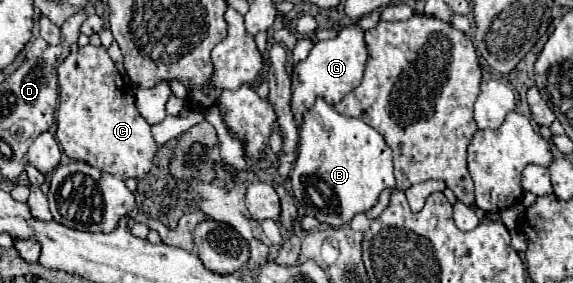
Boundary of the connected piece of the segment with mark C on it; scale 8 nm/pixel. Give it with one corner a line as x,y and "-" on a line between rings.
83,46
79,52
69,54
59,66
57,66
57,76
59,76
59,108
57,108
57,134
55,138
59,140
63,152
71,160
81,160
91,166
95,166
101,172
113,174
121,180
127,178
137,178
141,180
149,170
153,156
157,152
157,144
151,134
149,122
139,114
135,106
135,96
131,86
121,78
117,72
113,60
109,58
107,50
103,46

